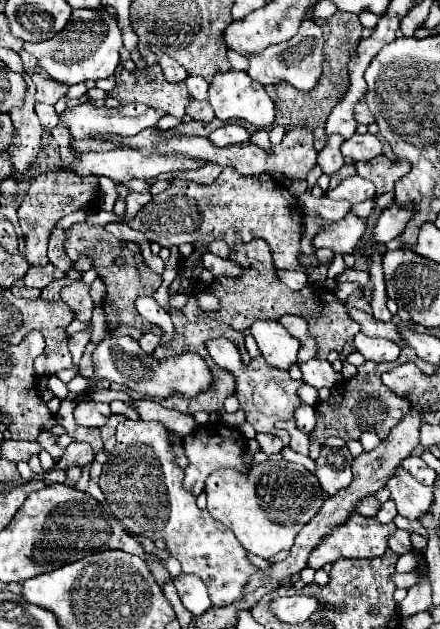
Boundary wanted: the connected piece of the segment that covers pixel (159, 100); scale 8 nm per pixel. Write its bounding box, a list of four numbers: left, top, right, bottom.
[109,66,189,116]

